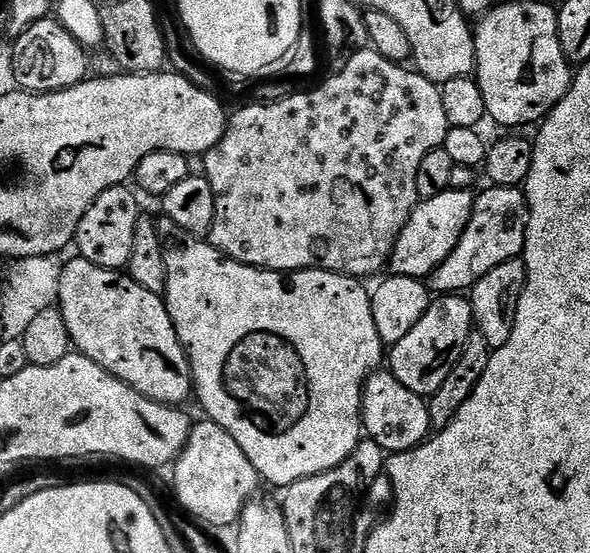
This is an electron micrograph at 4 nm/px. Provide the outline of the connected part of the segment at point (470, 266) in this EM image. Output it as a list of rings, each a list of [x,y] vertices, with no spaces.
[[[486,186],[474,197],[472,218],[456,242],[456,250],[428,278],[428,287],[434,294],[466,294],[488,270],[496,270],[500,262],[519,259],[526,251],[528,206],[522,188],[496,188]]]

